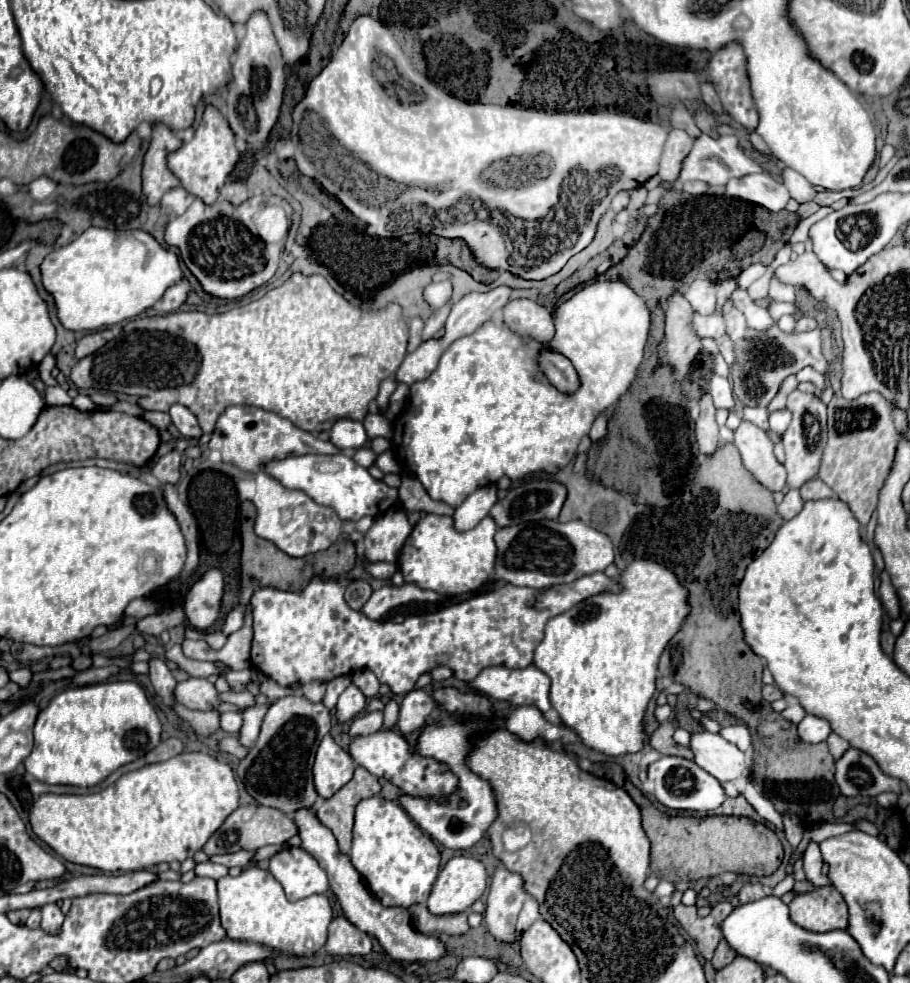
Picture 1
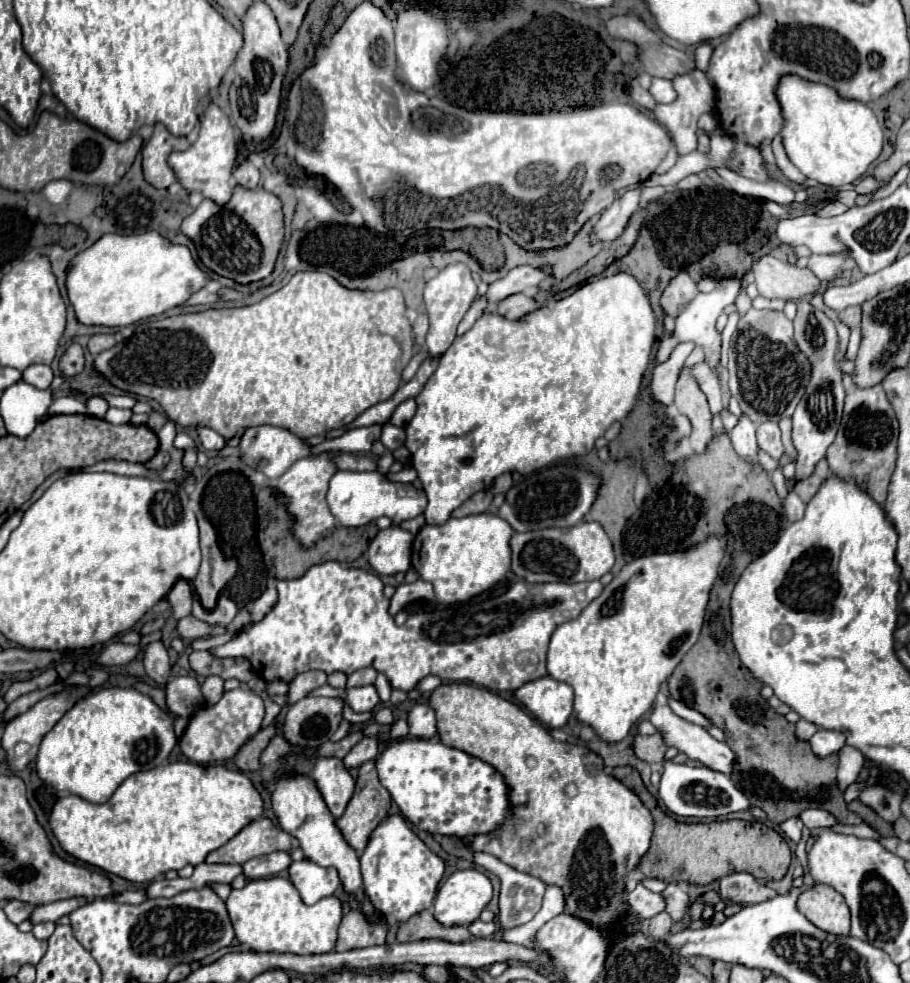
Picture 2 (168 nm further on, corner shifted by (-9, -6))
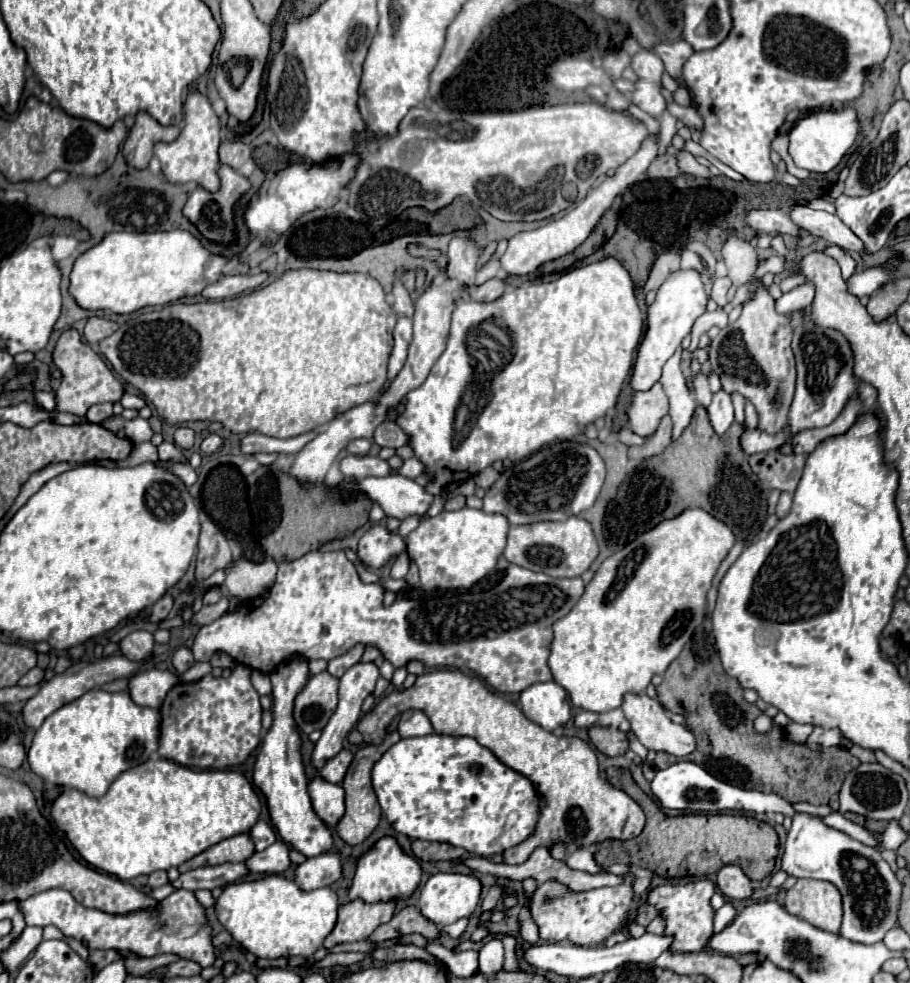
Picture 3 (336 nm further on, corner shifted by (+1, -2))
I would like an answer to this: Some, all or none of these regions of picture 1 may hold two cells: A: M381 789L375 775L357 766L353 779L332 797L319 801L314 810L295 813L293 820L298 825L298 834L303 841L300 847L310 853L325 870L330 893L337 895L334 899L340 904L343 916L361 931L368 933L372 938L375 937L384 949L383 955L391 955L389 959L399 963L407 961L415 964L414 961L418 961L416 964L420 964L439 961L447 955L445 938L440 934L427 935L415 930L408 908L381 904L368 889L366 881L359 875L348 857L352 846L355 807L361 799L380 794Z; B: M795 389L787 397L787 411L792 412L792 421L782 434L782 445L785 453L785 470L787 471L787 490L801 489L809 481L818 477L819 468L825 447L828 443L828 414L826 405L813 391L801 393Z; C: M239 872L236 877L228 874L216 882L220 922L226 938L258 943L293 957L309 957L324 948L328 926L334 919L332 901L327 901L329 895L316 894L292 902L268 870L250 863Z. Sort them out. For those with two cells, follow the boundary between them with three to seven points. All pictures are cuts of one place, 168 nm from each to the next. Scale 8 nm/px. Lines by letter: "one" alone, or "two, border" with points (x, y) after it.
A: two, border (314, 810), (316, 818), (332, 833), (338, 850), (347, 855)
B: one
C: one

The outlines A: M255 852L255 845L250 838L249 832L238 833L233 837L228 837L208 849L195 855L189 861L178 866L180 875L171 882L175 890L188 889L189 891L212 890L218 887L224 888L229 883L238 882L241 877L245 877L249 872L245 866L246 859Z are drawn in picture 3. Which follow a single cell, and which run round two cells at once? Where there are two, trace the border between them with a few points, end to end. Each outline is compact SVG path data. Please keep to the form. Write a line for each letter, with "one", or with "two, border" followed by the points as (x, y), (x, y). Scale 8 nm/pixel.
A: two, border (244, 862), (206, 864), (191, 868), (180, 874)

